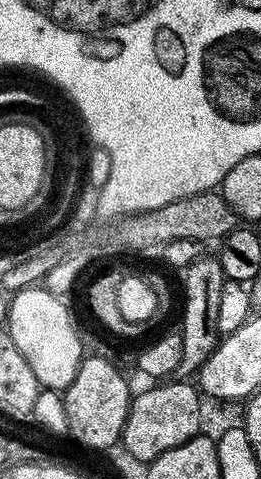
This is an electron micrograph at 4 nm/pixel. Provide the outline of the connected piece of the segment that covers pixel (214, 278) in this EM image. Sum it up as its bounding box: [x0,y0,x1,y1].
[169,255,225,382]

